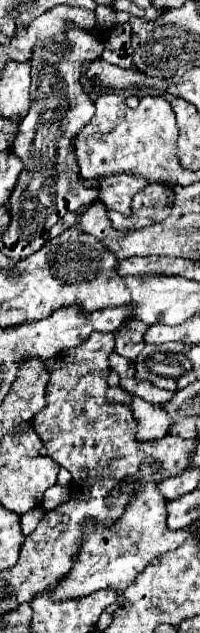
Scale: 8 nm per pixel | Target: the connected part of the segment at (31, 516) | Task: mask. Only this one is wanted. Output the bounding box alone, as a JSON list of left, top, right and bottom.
[22,507,44,535]

